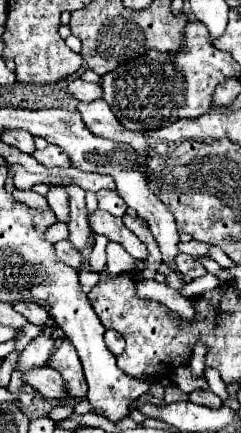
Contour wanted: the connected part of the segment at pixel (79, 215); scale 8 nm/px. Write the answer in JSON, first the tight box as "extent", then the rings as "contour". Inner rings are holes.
{"extent":[67,187,91,251],"contour":[[[67,187],[69,191],[69,201],[71,201],[71,213],[69,213],[69,243],[77,249],[83,251],[91,247],[89,237],[91,229],[87,223],[87,209],[85,209],[85,191],[79,187]]]}

